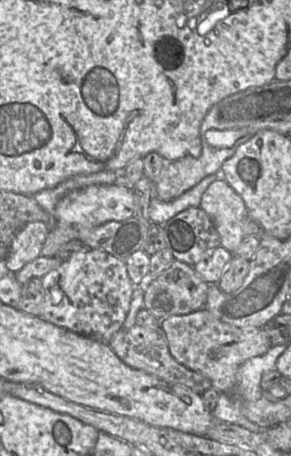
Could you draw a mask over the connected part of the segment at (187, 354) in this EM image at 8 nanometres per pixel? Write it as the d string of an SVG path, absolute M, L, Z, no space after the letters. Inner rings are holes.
M201 308L186 315L159 320L171 355L182 365L207 377L219 393L230 393L236 384L236 373L246 360L265 354L272 347L262 328L238 328L217 320Z

